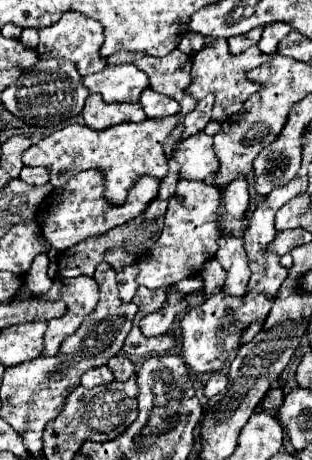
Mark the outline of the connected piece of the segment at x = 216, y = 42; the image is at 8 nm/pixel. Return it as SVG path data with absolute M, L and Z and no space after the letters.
M204 38L204 40L206 40L206 46L192 56L192 84L190 84L188 92L196 100L202 100L206 94L214 94L216 96L216 104L214 104L212 120L222 122L228 116L240 112L240 108L248 100L248 96L252 96L254 92L264 88L262 84L252 82L248 78L248 72L258 68L260 64L264 64L270 58L270 54L260 52L258 46L246 48L242 54L232 54L228 50L226 38Z

